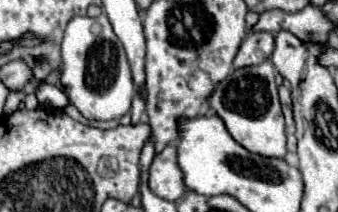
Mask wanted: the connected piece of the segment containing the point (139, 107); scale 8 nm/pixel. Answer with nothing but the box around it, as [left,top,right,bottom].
[132,92,146,124]

